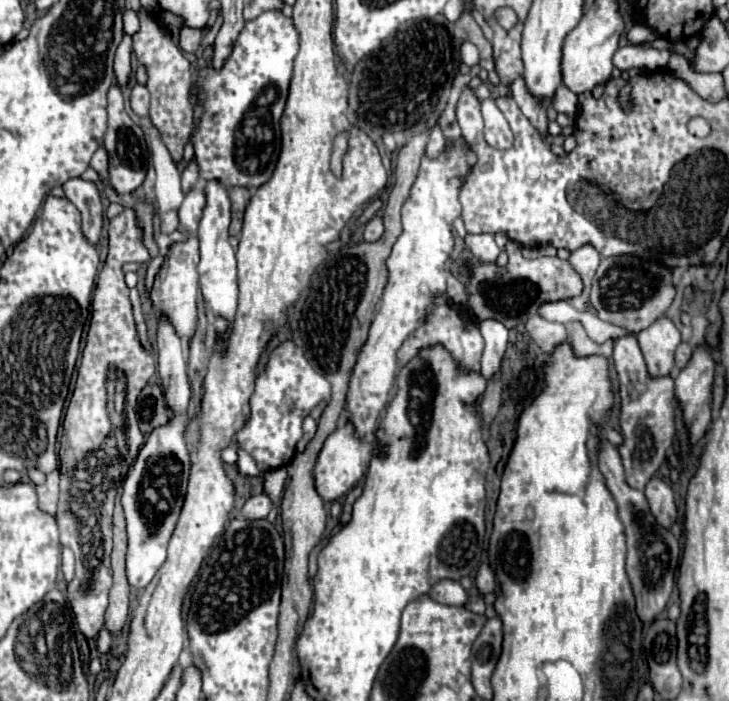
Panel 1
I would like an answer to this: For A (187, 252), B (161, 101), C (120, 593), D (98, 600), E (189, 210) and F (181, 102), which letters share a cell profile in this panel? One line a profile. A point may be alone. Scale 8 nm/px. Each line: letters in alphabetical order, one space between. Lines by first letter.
A
B F
C
D
E

